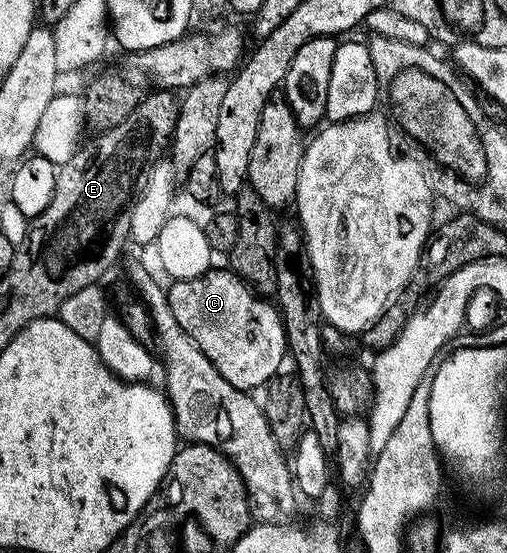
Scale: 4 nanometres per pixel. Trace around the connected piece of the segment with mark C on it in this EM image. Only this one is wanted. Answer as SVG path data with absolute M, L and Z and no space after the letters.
M211 269L193 279L177 279L171 285L167 288L170 313L234 389L252 393L255 387L263 388L275 378L283 368L284 357L286 361L288 341L281 313L267 298L257 295L228 269Z

